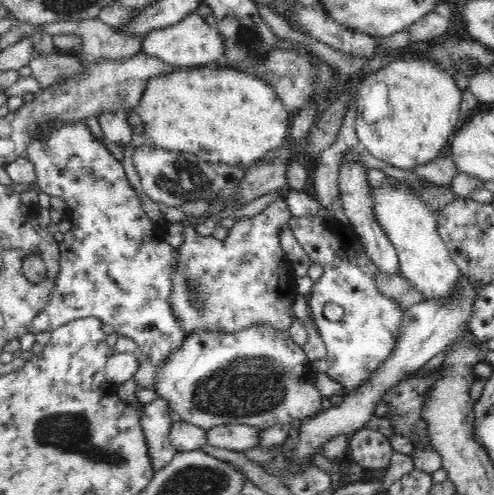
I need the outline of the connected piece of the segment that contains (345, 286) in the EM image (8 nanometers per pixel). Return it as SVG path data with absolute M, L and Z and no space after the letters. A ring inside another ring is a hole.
M292 215L288 224L312 262L322 265L322 276L318 282L306 285L305 288L311 293L309 305L313 322L327 349L327 374L342 384L343 394L349 393L366 382L393 353L404 309L376 288L375 274L381 270L367 257L352 226L341 226L335 219L320 224L317 215ZM328 302L335 302L344 309L338 322L330 322L324 317L322 310Z

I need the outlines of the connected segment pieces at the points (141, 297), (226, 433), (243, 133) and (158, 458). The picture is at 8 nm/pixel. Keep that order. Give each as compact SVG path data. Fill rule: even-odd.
M86 122L59 123L56 127L41 123L41 130L42 134L30 140L26 157L34 165L37 190L50 197L62 198L68 204L65 218L71 223L71 229L59 243L59 273L48 302L32 320L30 333L52 332L80 318L98 318L104 325L114 327L117 335L132 338L140 352L155 368L160 368L182 346L187 336L167 299L171 293L171 278L177 269L177 248L161 241L160 227L142 209L138 192L130 186L122 162L92 135Z
M250 424L218 425L206 430L206 443L216 448L243 452L258 444L260 432L258 427Z
M214 64L180 67L168 75L149 80L140 100L137 114L142 119L147 141L160 149L182 151L198 155L209 163L251 167L270 150L288 142L290 116L277 93L259 77L239 72L234 68L214 67Z
M158 394L150 404L145 405L140 422L148 443L152 470L156 472L168 464L177 451L169 437L173 424L170 418L170 401Z

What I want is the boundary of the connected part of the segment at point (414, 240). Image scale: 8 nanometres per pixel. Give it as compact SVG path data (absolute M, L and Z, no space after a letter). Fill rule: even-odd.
M378 168L367 170L370 195L376 222L384 229L387 237L397 250L401 276L406 278L420 294L423 300L438 300L446 296L460 294L460 276L458 265L450 256L446 243L438 232L437 216L417 194L391 188L389 176Z

